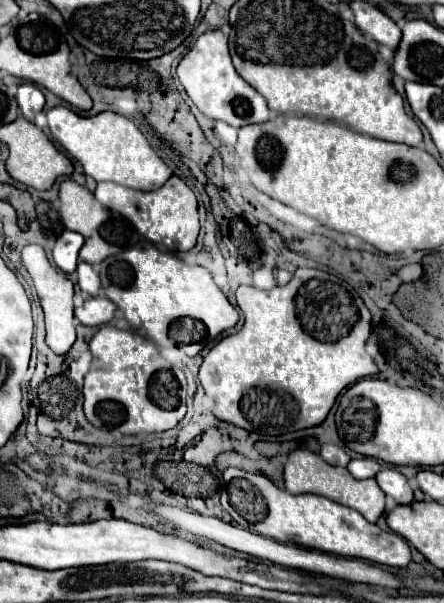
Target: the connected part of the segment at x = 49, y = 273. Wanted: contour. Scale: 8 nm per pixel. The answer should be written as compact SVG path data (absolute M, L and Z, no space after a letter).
M27 245L21 253L23 265L29 271L35 291L39 295L41 307L45 311L45 325L47 325L47 345L51 347L51 351L55 351L57 355L65 355L71 345L75 343L75 317L73 317L73 303L69 307L69 301L73 301L73 283L71 279L61 273L57 267L53 267L49 263L49 259L45 257L45 251L41 245Z

